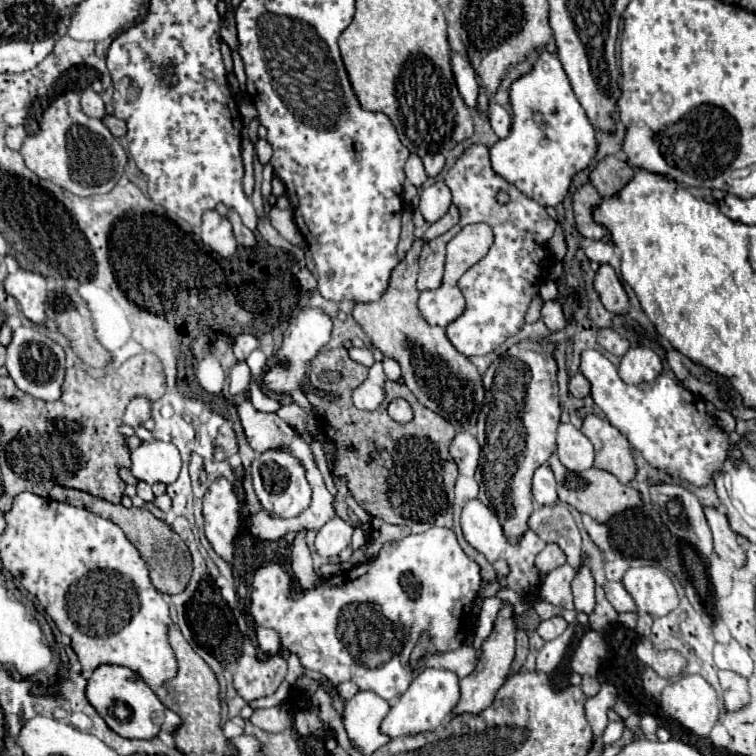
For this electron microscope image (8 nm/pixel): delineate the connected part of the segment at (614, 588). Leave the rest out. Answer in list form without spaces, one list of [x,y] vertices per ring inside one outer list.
[[[606,582],[604,592],[616,612],[636,612],[634,600],[630,600],[630,594],[622,586],[622,582]]]

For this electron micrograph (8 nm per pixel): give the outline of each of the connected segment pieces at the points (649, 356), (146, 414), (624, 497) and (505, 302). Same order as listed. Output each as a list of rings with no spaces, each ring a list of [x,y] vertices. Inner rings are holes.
[[[636,346],[630,348],[622,358],[618,366],[618,374],[626,384],[640,384],[650,382],[662,372],[662,360],[660,356],[648,348],[648,346]]]
[[[134,398],[128,408],[126,408],[126,414],[124,414],[124,424],[132,426],[132,428],[138,428],[144,424],[144,420],[150,418],[150,402],[144,400],[144,398]]]
[[[552,454],[552,458],[548,460],[550,470],[554,472],[554,478],[558,482],[558,498],[560,502],[566,502],[570,506],[574,506],[578,512],[586,512],[592,518],[596,518],[598,522],[606,522],[612,514],[622,512],[624,508],[634,508],[640,504],[640,494],[638,490],[624,486],[616,480],[614,474],[600,470],[600,468],[590,468],[590,490],[588,490],[588,478],[584,478],[584,474],[572,474],[560,460],[556,454]]]
[[[482,144],[468,148],[458,158],[454,168],[446,174],[444,182],[452,192],[452,204],[460,208],[460,222],[452,226],[446,234],[424,244],[418,258],[418,264],[420,264],[418,288],[420,290],[438,288],[444,274],[446,244],[464,226],[474,222],[486,222],[492,228],[494,244],[490,246],[488,254],[460,278],[460,290],[466,298],[466,312],[446,328],[450,342],[460,354],[468,358],[482,356],[482,354],[494,352],[504,344],[506,338],[520,332],[528,304],[532,296],[538,294],[542,272],[552,262],[546,242],[550,240],[556,228],[556,220],[552,220],[546,214],[544,206],[524,196],[516,186],[508,184],[506,180],[502,180],[502,176],[498,176],[492,170],[488,148]],[[498,190],[506,190],[510,194],[510,202],[506,206],[496,202]]]

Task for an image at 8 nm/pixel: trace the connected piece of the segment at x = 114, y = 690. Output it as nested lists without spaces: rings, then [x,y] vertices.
[[[100,664],[88,680],[86,698],[102,716],[102,720],[124,738],[154,738],[160,730],[172,734],[180,724],[180,716],[168,710],[146,682],[132,670],[118,664]]]

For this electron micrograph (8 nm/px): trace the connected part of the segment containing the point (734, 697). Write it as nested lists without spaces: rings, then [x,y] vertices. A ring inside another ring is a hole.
[[[720,670],[718,678],[722,684],[726,710],[738,710],[748,704],[748,684],[746,684],[744,676],[740,676],[732,670]]]

